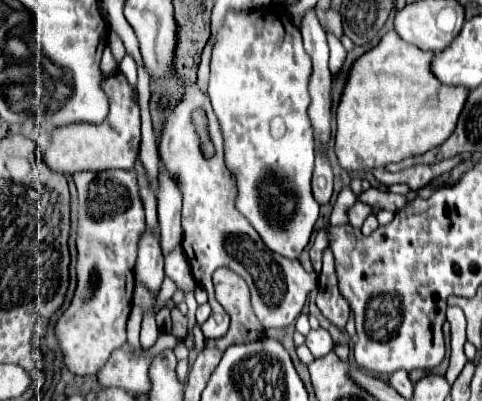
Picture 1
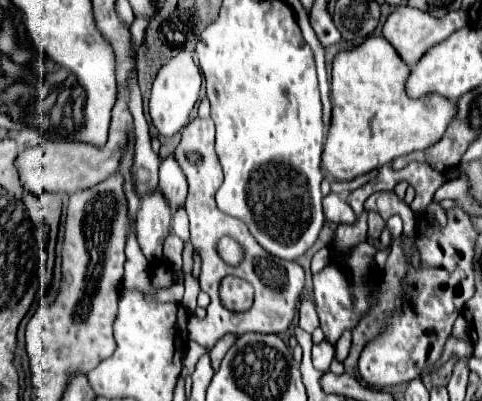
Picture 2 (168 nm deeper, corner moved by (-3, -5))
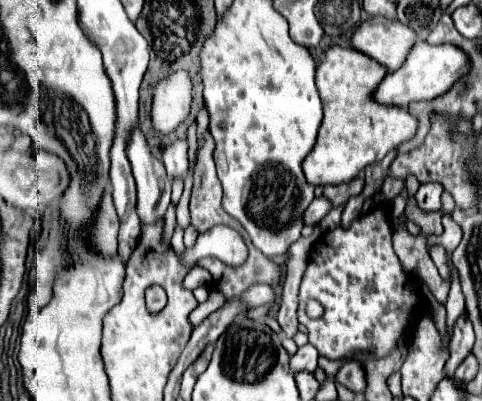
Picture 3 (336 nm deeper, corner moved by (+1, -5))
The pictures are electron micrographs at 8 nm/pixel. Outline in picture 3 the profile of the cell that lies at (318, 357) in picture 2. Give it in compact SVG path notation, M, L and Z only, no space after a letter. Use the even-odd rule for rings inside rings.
M305 344L305 346L301 346L301 348L291 356L291 368L293 368L295 372L301 372L301 370L315 372L315 368L317 368L317 358L319 358L319 352L317 352L311 344Z

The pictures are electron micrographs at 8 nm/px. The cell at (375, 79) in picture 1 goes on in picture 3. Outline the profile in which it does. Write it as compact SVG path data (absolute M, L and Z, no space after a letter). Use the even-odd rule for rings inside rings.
M331 46L323 52L315 74L323 102L323 122L313 150L301 164L309 184L325 186L351 182L365 166L381 162L387 152L395 150L417 132L417 120L405 108L383 106L371 98L385 74L385 68L375 60L359 56L359 52L347 46Z

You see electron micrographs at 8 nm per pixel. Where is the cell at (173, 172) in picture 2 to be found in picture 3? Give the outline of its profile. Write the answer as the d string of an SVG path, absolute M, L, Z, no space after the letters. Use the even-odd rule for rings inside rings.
M179 138L171 146L163 148L163 164L169 172L169 178L173 176L185 176L189 168L189 158L187 158L187 138Z

